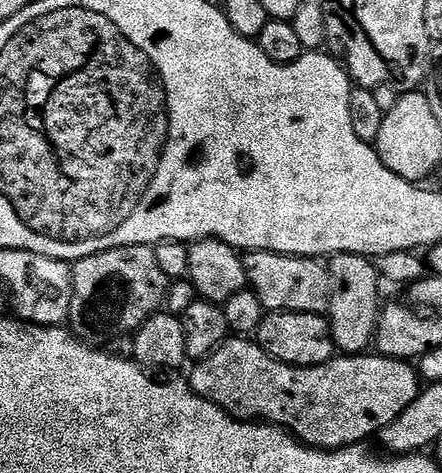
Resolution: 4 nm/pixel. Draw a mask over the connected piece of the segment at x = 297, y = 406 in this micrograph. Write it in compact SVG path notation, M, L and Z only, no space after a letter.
M227 338L222 346L216 348L206 359L195 362L193 367L194 372L191 373L190 379L188 378L190 390L202 399L207 399L212 405L219 407L221 411L226 412L231 419L261 421L269 426L279 427L282 431L293 436L299 443L320 451L341 451L344 447L359 446L363 441L366 441L362 439L373 440L379 431L383 431L385 427L392 425L392 421L396 421L396 417L400 417L400 413L404 413L404 409L408 409L408 405L412 405L412 401L416 401L420 390L420 376L417 370L415 370L409 362L400 359L387 359L385 355L379 355L377 353L363 353L360 355L335 357L328 363L321 363L318 367L290 367L286 363L276 361L268 353L264 353L260 344L253 338Z

